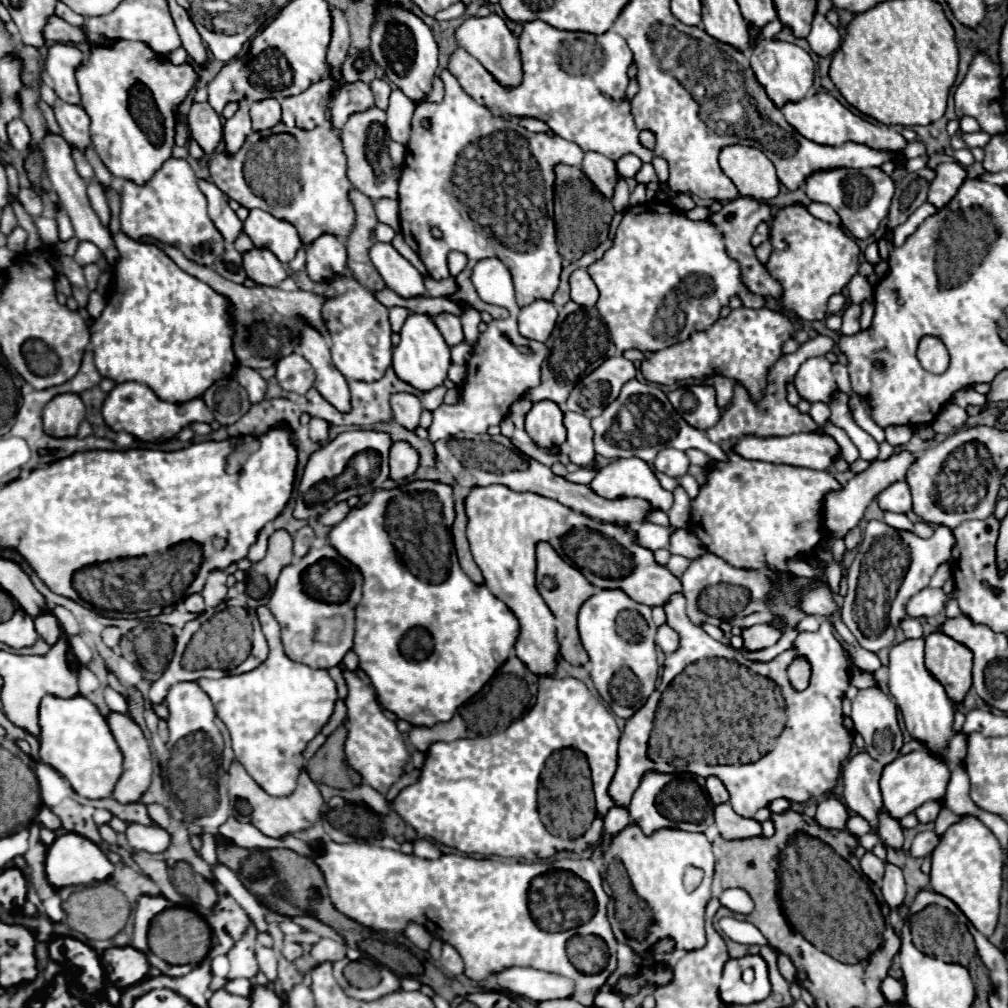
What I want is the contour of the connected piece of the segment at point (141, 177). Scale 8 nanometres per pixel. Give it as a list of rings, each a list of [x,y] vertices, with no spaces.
[[[114,40],[110,46],[90,46],[82,64],[76,68],[76,80],[82,96],[82,108],[90,116],[90,138],[106,168],[118,176],[136,184],[148,182],[154,172],[172,156],[176,136],[176,114],[188,92],[200,80],[192,64],[172,64],[162,54],[150,50],[144,42]]]

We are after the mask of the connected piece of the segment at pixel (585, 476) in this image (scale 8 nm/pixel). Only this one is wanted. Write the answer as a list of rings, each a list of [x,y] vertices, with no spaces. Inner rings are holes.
[[[588,466],[588,468],[580,468],[578,472],[568,474],[566,478],[568,478],[570,482],[578,482],[578,484],[590,484],[590,478],[594,478],[594,474],[598,474],[598,470],[594,470],[592,466]]]

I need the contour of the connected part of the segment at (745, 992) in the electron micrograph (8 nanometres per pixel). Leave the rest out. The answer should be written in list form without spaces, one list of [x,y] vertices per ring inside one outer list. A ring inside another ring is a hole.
[[[744,956],[738,960],[730,960],[724,966],[720,980],[720,998],[724,1004],[754,1004],[762,1002],[770,994],[768,980],[768,964],[762,956]],[[744,968],[754,968],[756,978],[752,984],[742,980]]]

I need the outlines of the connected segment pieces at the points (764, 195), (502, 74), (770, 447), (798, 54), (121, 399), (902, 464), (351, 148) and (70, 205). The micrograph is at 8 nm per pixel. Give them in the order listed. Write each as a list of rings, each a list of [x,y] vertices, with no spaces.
[[[726,146],[720,152],[720,168],[734,182],[740,196],[772,200],[780,192],[774,164],[764,152],[750,146]]]
[[[490,14],[486,18],[472,16],[466,18],[454,32],[456,44],[464,48],[468,54],[472,54],[492,76],[504,84],[504,86],[516,86],[520,82],[520,56],[518,56],[518,42],[510,28],[506,26],[504,18],[498,14]]]
[[[808,432],[808,434],[792,434],[784,438],[756,438],[756,436],[744,436],[736,440],[734,446],[736,454],[748,460],[762,460],[762,462],[774,462],[774,464],[792,464],[792,466],[804,466],[814,470],[828,470],[834,466],[836,458],[840,456],[838,442],[828,434]]]
[[[758,34],[758,40],[752,46],[750,66],[752,66],[758,82],[764,86],[766,94],[774,100],[774,104],[778,108],[782,108],[788,100],[792,100],[792,102],[802,100],[814,84],[816,64],[810,58],[810,54],[804,48],[784,42],[784,40],[768,40],[762,34]]]
[[[140,382],[116,384],[108,392],[108,398],[104,400],[102,416],[104,416],[106,424],[112,430],[116,430],[116,432],[126,430],[126,432],[130,432],[132,436],[136,436],[136,438],[140,438],[144,442],[172,438],[176,432],[180,432],[190,422],[206,422],[206,424],[210,424],[214,420],[210,410],[206,410],[206,404],[202,402],[202,398],[192,398],[192,400],[180,402],[180,404],[164,402],[152,392],[152,388],[148,388],[146,384],[140,384]]]
[[[898,452],[888,460],[874,460],[868,470],[856,474],[856,478],[852,478],[848,484],[844,484],[844,488],[840,492],[826,494],[826,498],[824,498],[824,530],[828,534],[832,534],[834,538],[844,538],[854,526],[858,526],[858,522],[864,516],[864,510],[870,504],[870,500],[876,494],[880,494],[886,486],[890,486],[892,482],[904,480],[906,470],[910,468],[910,464],[914,460],[916,460],[916,456],[910,454],[910,452]]]
[[[372,106],[364,112],[352,114],[344,128],[340,130],[340,142],[348,160],[348,180],[356,190],[366,194],[372,200],[380,198],[396,198],[398,196],[398,178],[400,172],[394,170],[390,156],[388,156],[388,144],[390,136],[386,130],[386,112]]]
[[[52,130],[46,132],[46,136],[42,138],[40,142],[40,152],[42,152],[42,158],[44,158],[44,168],[46,168],[46,174],[52,182],[52,190],[58,194],[58,198],[62,200],[62,206],[66,208],[70,220],[72,220],[72,226],[74,226],[74,234],[76,238],[80,240],[88,240],[88,242],[94,242],[102,252],[104,256],[108,258],[110,264],[116,264],[118,260],[118,250],[114,248],[112,244],[112,236],[110,232],[102,226],[100,218],[96,216],[96,212],[92,210],[90,202],[88,202],[88,196],[86,196],[86,182],[78,176],[76,168],[74,168],[74,158],[72,158],[72,150],[68,146],[68,142],[60,136],[60,134],[54,134]]]

